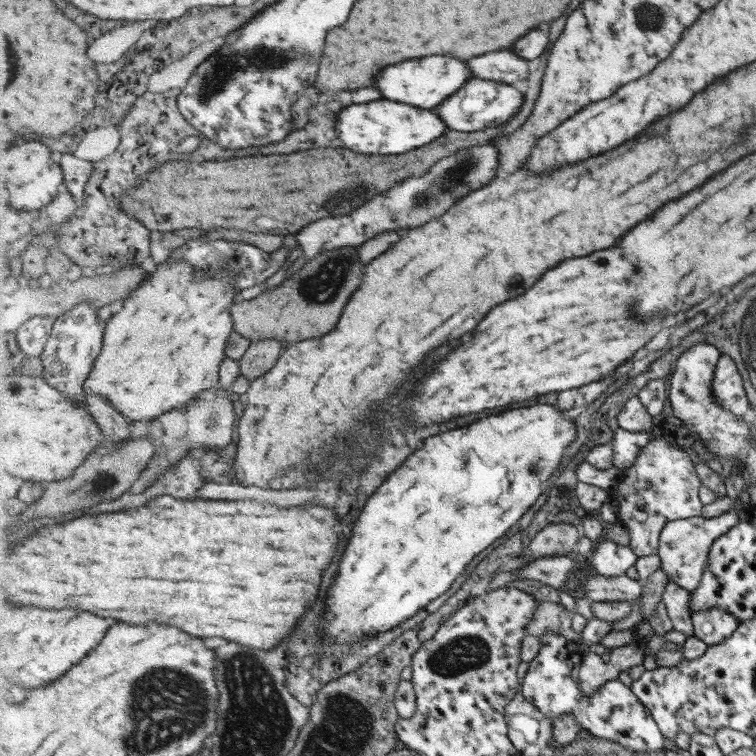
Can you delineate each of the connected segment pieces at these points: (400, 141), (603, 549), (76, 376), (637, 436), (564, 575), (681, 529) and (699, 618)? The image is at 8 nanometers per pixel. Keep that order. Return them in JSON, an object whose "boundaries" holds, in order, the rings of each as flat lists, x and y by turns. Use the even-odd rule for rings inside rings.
{"boundaries":[[[375,100,367,106,353,104,338,114,336,122,340,146,363,155,405,154,431,144,447,132,449,128,436,109,419,108,393,100]],[[605,523,605,527,603,540,593,547,591,565,597,574,605,578,623,576,631,566,635,567,638,556,630,546,621,546,613,542,613,539,609,539,607,533,613,527,611,523]],[[82,302,73,310,56,318,46,349,39,357,45,365,44,379,79,404,87,402,84,384,102,351,106,323,97,318,98,309,88,302]],[[619,428,615,432,614,462,615,466,621,470,627,470,640,457,641,452,646,448,648,443,653,440,650,431,631,432]],[[555,555,550,557,541,557,531,564,519,568,520,579,539,580,545,584,550,584,555,588,561,588,569,582,569,576,573,571,577,572,577,562,573,562,571,557,565,555]],[[744,508,729,511,721,516,716,516,714,519,701,516,668,522,660,534,658,552,662,562,661,568,667,577,688,591,694,591,701,584,703,576,705,576,705,568,711,562,711,546,722,534,740,524,740,514,743,511]],[[722,608,693,610,692,621,694,624,694,636,704,641,707,646,725,642,736,633,741,624,736,616]]]}

